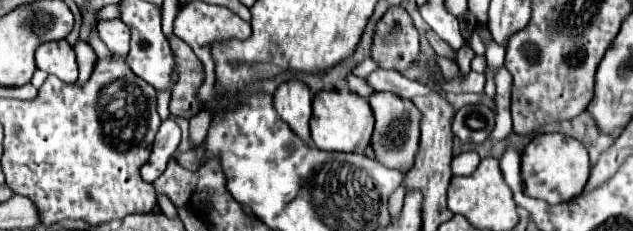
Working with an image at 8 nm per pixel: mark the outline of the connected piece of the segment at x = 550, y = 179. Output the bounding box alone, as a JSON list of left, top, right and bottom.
[522,134,590,204]

